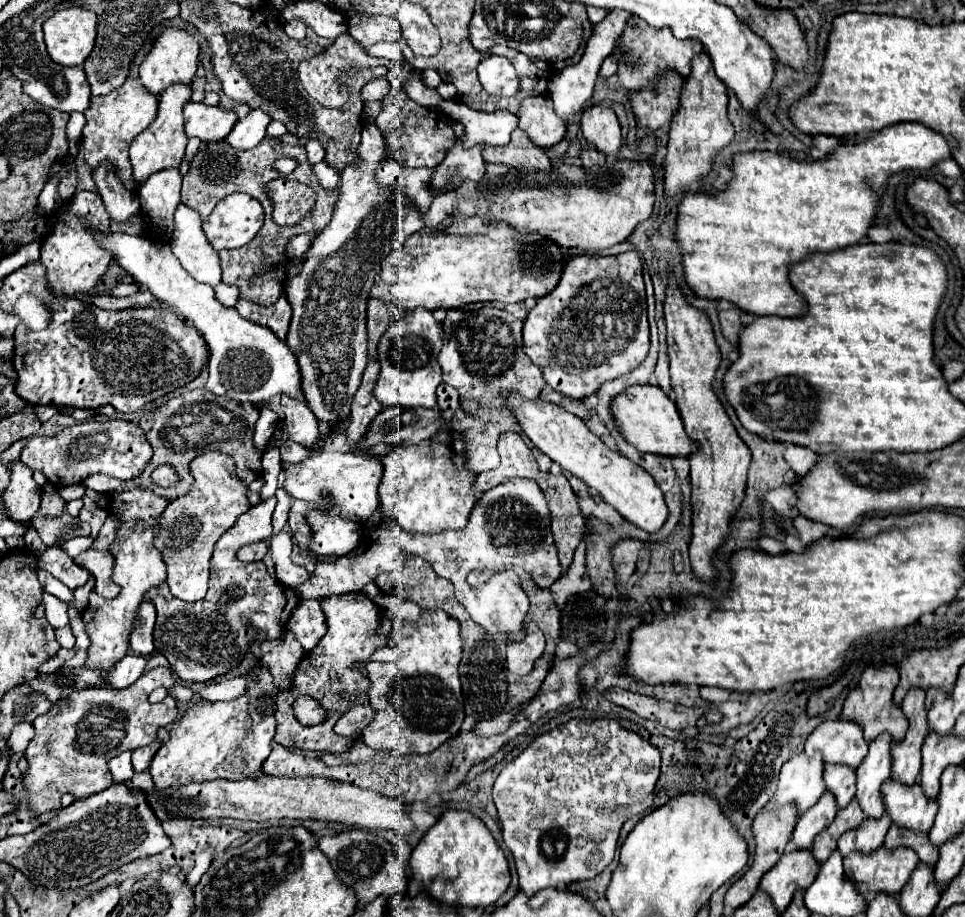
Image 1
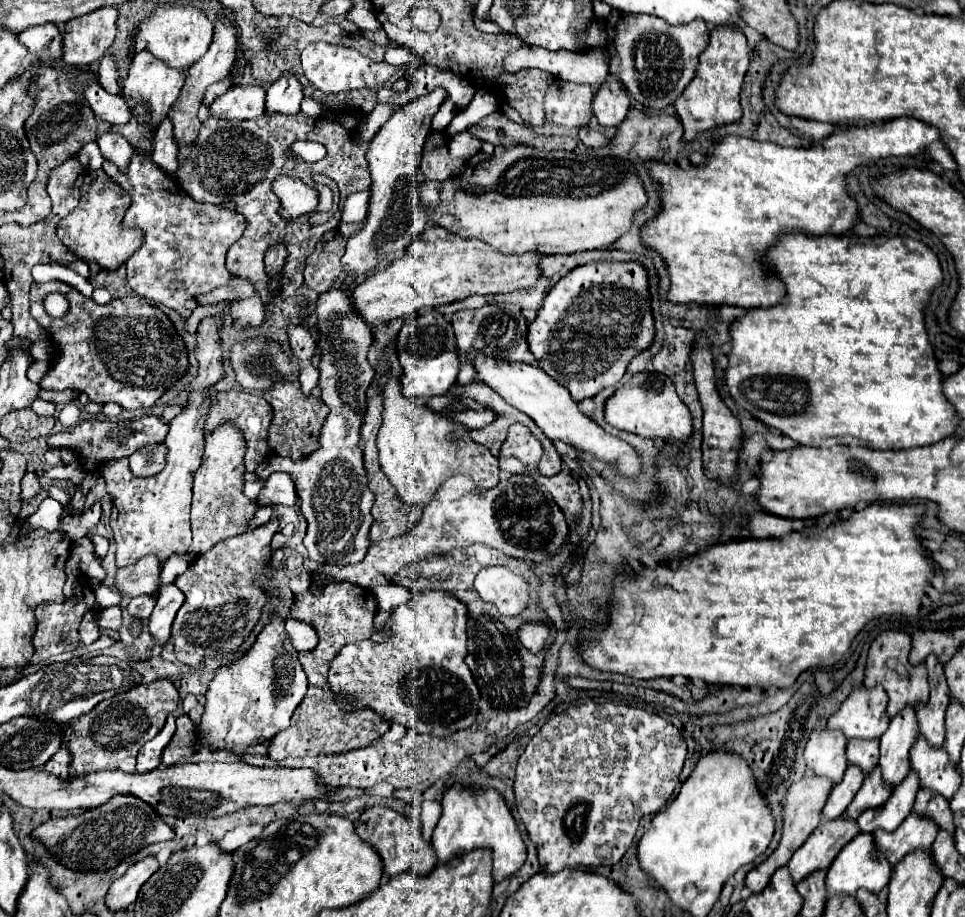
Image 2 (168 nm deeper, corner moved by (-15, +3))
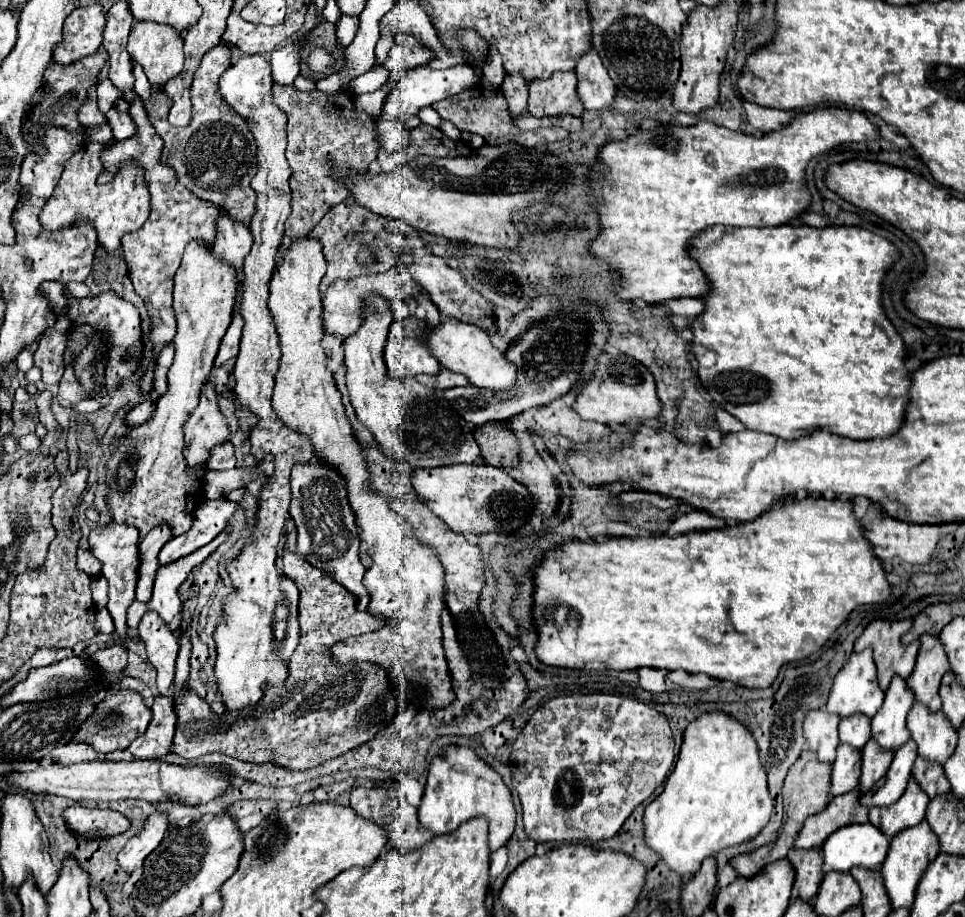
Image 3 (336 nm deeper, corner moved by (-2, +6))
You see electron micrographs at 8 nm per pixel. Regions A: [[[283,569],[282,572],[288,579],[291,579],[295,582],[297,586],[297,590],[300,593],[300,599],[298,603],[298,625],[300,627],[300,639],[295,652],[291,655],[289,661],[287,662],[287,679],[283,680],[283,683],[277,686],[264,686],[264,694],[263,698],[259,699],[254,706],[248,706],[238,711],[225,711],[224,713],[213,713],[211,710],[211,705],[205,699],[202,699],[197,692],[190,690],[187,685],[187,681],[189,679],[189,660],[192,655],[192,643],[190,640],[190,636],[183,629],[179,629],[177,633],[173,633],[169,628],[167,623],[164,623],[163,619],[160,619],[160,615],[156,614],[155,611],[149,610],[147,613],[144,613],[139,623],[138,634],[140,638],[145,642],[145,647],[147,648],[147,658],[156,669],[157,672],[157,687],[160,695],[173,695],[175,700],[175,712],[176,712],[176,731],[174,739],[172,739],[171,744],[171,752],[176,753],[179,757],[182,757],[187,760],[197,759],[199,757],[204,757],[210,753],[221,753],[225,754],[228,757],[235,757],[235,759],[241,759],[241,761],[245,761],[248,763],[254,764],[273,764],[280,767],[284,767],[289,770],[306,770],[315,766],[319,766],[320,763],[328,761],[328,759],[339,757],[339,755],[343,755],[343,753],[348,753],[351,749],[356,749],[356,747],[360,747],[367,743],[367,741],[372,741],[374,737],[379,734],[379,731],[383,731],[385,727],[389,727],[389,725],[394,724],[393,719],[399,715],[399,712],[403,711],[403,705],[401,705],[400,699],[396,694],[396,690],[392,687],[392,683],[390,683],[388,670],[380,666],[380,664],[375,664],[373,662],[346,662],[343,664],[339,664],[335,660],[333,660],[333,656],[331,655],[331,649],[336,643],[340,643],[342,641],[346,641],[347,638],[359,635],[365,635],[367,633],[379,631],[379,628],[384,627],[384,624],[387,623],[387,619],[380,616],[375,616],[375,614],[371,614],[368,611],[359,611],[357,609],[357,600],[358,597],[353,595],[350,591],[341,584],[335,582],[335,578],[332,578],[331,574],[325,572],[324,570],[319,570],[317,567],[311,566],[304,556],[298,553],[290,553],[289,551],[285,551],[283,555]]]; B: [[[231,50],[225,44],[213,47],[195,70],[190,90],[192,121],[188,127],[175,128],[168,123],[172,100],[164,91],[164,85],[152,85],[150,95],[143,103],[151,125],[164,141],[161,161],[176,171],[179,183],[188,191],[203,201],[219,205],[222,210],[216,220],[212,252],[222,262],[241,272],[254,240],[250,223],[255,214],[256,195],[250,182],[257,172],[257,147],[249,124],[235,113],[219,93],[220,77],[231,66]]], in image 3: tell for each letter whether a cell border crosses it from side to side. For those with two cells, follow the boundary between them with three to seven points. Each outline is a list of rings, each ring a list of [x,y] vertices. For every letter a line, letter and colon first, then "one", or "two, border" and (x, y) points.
A: two, border (177, 633), (179, 648), (176, 654), (172, 680), (173, 694)
B: two, border (222, 210), (232, 219), (249, 225)

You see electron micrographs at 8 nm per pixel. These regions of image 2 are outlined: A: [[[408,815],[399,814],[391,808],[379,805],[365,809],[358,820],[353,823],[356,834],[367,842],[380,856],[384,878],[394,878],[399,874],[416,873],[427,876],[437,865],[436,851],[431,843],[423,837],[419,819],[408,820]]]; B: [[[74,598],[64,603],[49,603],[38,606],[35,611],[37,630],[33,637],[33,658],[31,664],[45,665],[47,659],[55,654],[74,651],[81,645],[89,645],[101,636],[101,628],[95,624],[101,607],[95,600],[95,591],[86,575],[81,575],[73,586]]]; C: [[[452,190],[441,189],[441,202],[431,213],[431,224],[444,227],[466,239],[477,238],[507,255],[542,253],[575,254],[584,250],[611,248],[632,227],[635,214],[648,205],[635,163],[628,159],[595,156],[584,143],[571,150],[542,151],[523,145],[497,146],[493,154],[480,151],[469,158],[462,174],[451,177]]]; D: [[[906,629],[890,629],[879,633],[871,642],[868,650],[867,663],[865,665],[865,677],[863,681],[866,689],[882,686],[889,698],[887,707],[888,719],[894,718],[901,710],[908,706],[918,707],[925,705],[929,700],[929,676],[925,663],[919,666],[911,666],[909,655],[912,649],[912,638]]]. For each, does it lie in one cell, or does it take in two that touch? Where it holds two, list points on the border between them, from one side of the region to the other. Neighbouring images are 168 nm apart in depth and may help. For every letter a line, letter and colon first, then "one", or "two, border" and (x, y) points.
A: one
B: one
C: one
D: one

